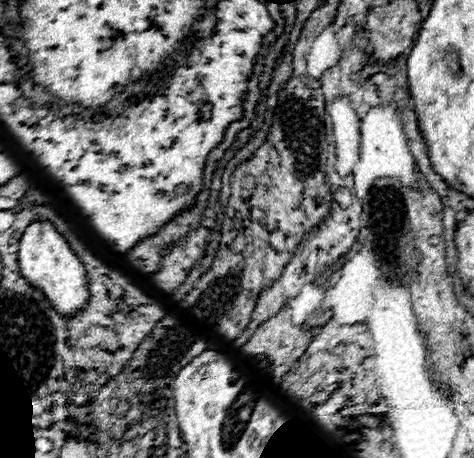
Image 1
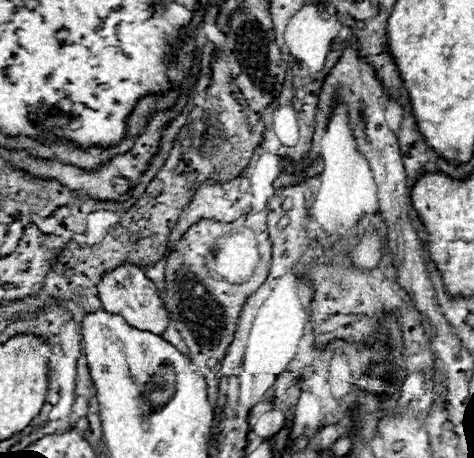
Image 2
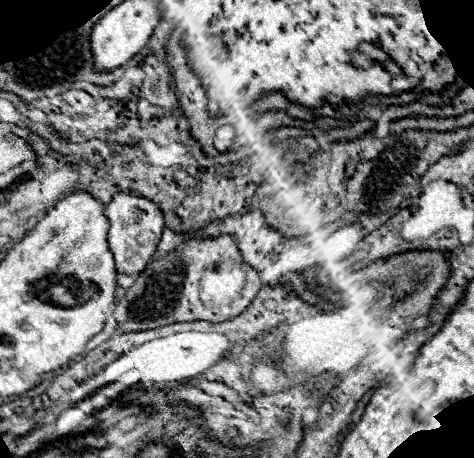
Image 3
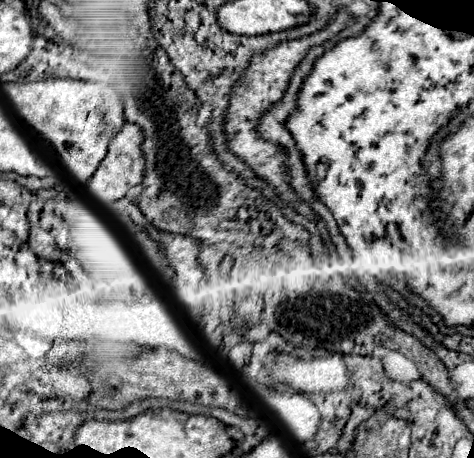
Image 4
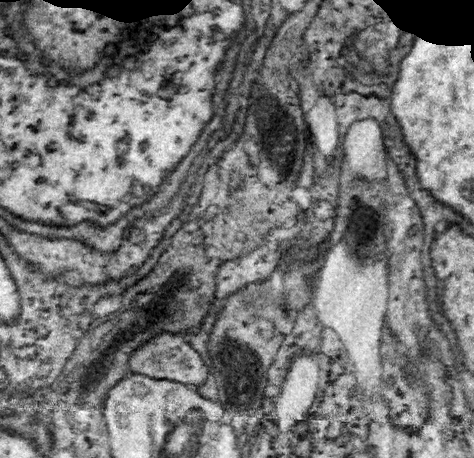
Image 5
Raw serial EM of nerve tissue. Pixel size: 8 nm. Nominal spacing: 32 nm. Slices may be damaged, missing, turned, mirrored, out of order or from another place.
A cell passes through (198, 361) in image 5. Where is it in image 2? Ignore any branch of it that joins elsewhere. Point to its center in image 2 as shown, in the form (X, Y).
(129, 292)

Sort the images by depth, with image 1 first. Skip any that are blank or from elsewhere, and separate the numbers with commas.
1, 4, 5, 3, 2

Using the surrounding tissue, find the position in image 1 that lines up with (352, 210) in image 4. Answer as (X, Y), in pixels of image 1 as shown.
(190, 139)

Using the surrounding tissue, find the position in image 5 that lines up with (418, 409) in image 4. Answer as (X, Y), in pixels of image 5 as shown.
(339, 30)

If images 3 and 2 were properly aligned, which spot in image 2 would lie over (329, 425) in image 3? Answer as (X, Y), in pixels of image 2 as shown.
(407, 264)

